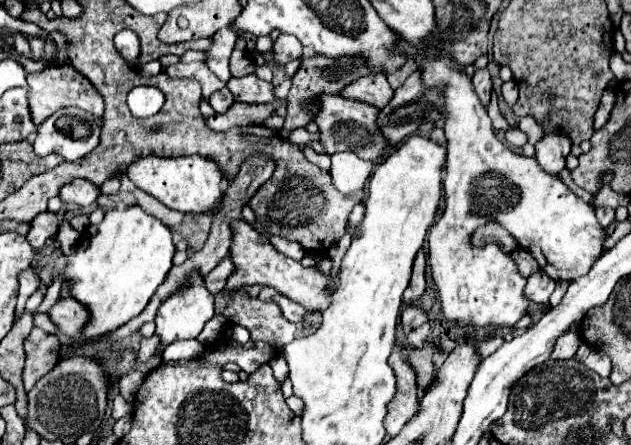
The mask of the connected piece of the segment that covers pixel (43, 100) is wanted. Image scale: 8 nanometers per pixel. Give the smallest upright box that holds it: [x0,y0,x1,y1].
[28,65,104,125]

